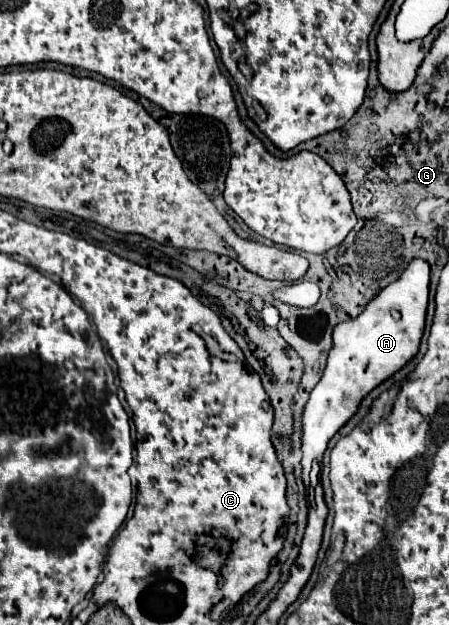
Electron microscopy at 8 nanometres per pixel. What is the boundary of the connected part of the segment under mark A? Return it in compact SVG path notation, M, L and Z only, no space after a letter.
M411 260L403 274L385 286L357 318L335 326L325 372L311 390L303 410L301 462L321 462L327 442L357 412L359 402L417 354L425 328L429 276L431 268L425 260Z

